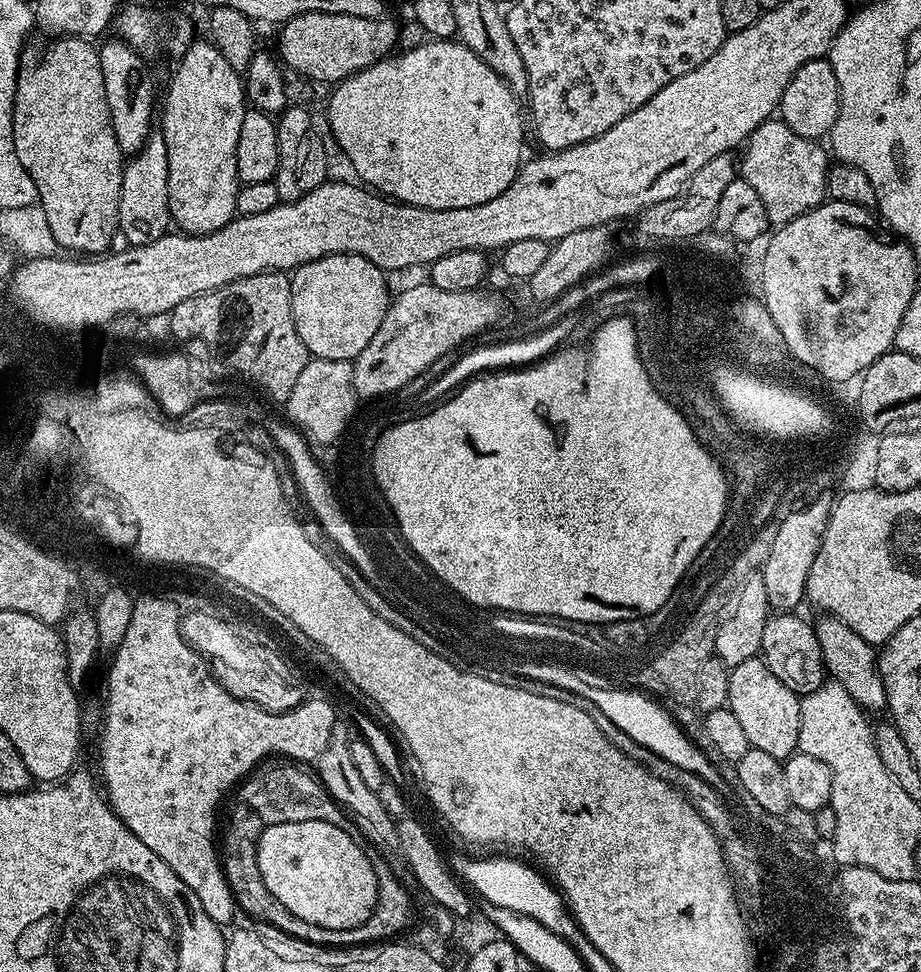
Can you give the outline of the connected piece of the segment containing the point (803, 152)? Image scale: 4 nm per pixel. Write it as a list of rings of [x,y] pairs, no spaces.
[[[779,118],[765,120],[748,137],[742,148],[744,157],[739,157],[738,160],[738,172],[742,179],[750,182],[750,186],[754,186],[754,190],[758,190],[758,198],[762,198],[762,206],[766,206],[769,225],[785,224],[824,203],[828,194],[826,182],[828,181],[830,156],[825,145],[824,148],[822,145],[823,143],[807,140],[794,134],[794,130],[790,130],[790,126],[786,126]]]

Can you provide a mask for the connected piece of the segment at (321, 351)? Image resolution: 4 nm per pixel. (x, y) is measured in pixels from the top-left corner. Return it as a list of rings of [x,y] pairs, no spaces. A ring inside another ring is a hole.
[[[334,254],[301,264],[290,279],[294,326],[309,357],[355,360],[377,333],[388,310],[390,295],[384,269],[361,256]]]

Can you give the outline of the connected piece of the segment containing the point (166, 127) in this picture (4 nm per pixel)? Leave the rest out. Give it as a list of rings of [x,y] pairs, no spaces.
[[[204,40],[187,45],[168,93],[162,96],[164,113],[158,116],[158,130],[166,142],[168,214],[171,223],[190,236],[222,230],[232,221],[241,185],[236,147],[246,111],[244,82],[216,45]]]

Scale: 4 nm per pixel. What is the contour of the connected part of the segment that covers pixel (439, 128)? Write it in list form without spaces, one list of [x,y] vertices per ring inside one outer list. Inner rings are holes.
[[[456,38],[451,40],[423,41],[417,48],[408,48],[401,56],[389,54],[383,60],[379,60],[374,66],[362,70],[358,74],[349,76],[347,80],[341,80],[331,89],[332,97],[328,100],[328,128],[336,139],[336,144],[344,148],[344,156],[352,163],[352,168],[361,176],[369,189],[383,194],[401,204],[413,204],[419,208],[433,208],[434,210],[450,210],[462,206],[478,206],[482,202],[490,202],[490,198],[498,198],[510,182],[514,182],[516,173],[522,167],[524,152],[524,120],[520,117],[521,101],[508,88],[507,82],[482,62],[473,50],[461,44]]]

